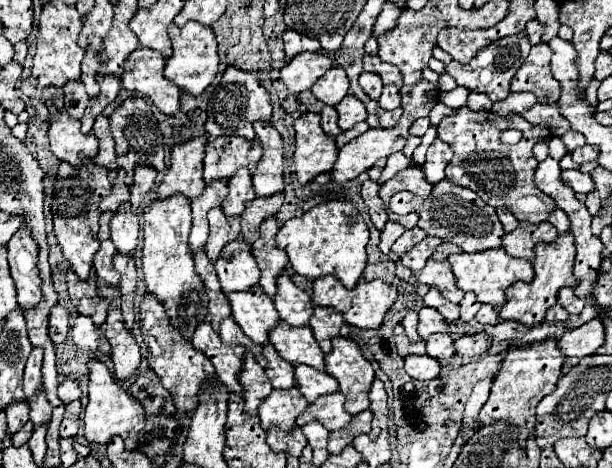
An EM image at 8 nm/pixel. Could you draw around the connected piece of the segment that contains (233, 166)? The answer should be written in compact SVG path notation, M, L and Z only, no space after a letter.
M219 136L209 140L205 146L205 184L213 184L215 180L229 182L231 176L241 170L253 170L261 160L261 144L259 140L243 140L239 136Z

